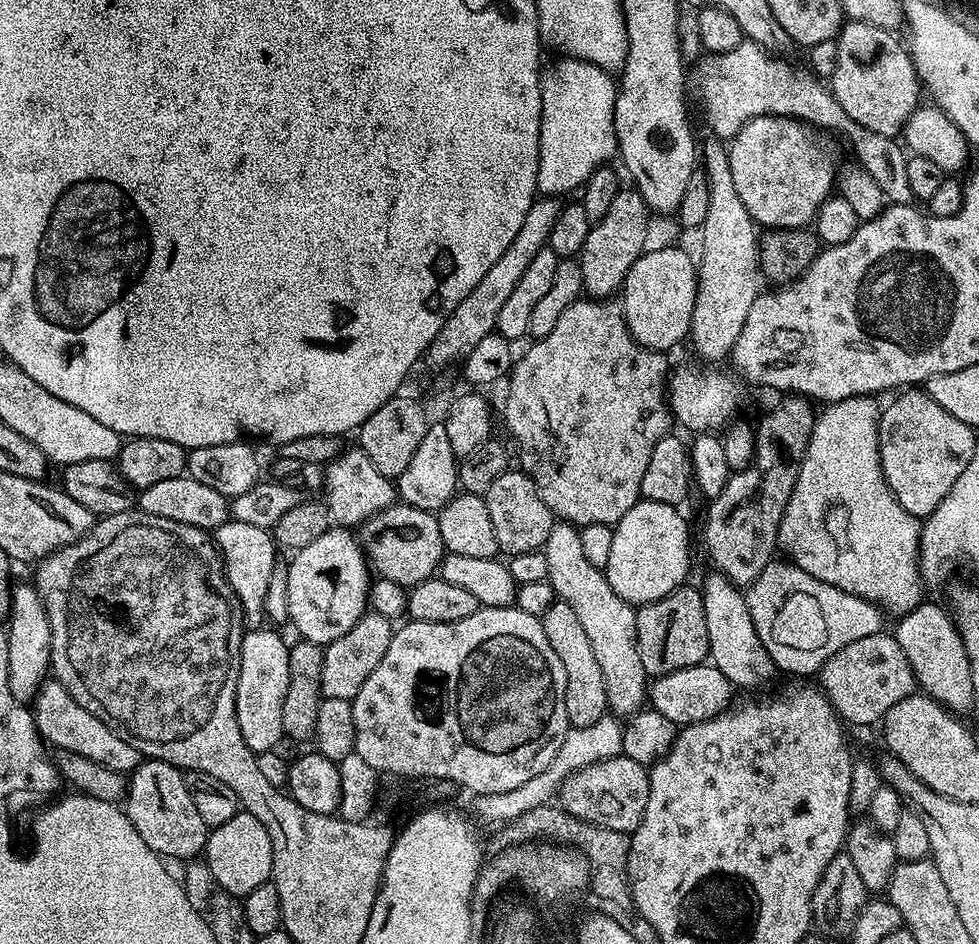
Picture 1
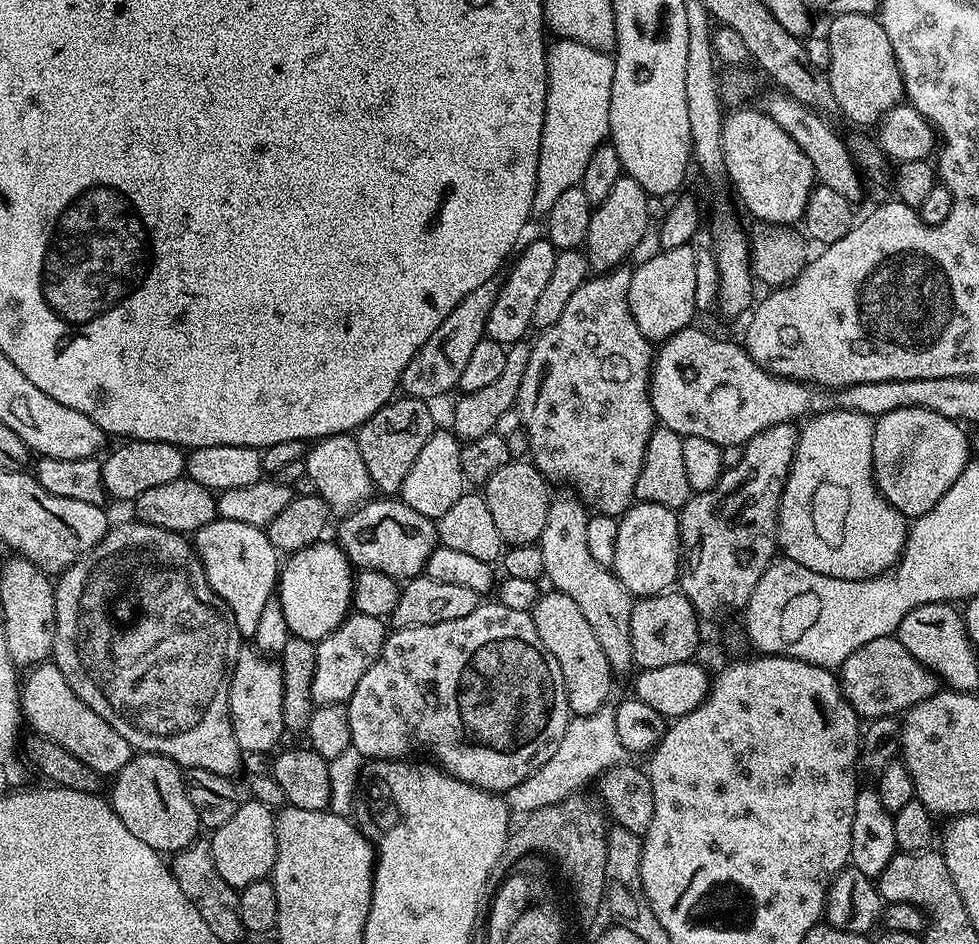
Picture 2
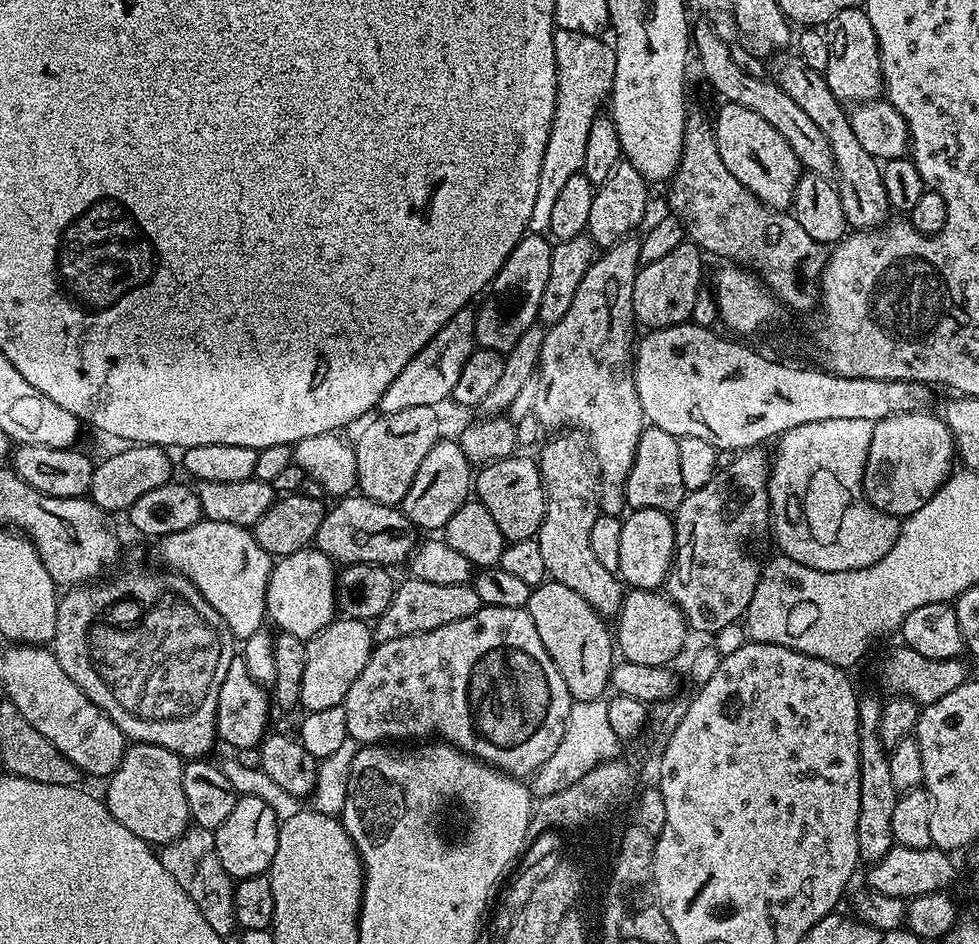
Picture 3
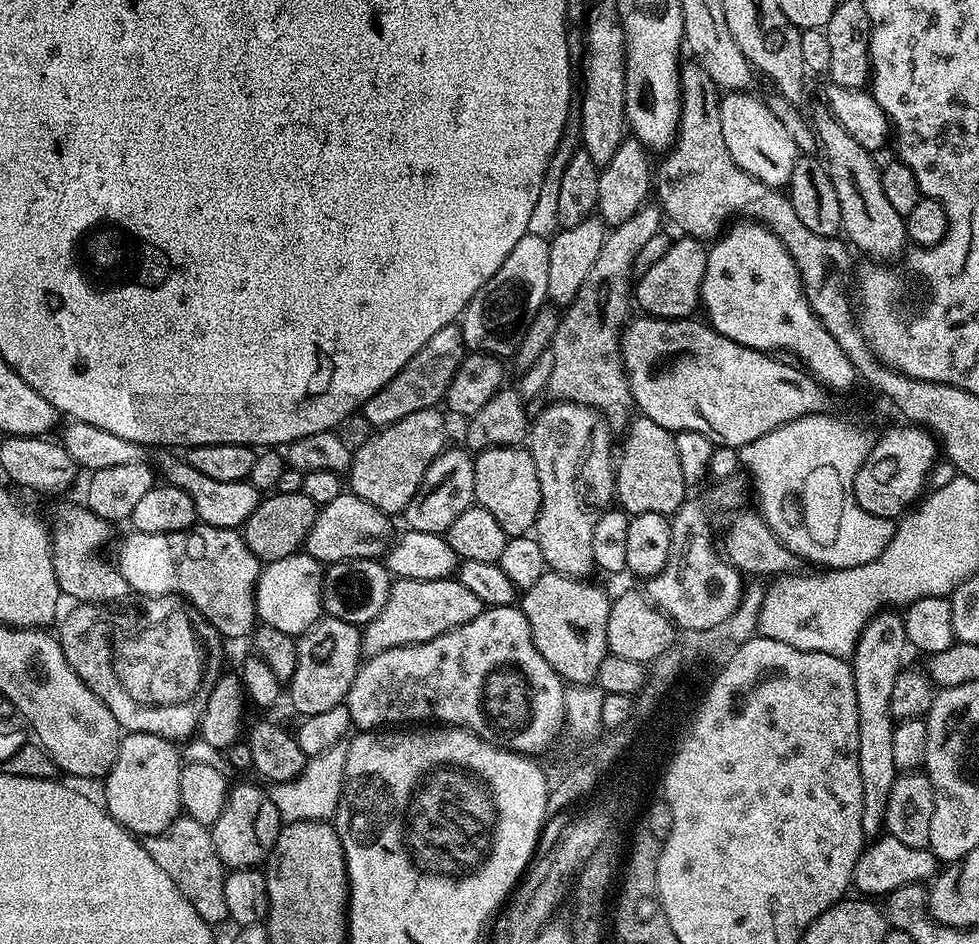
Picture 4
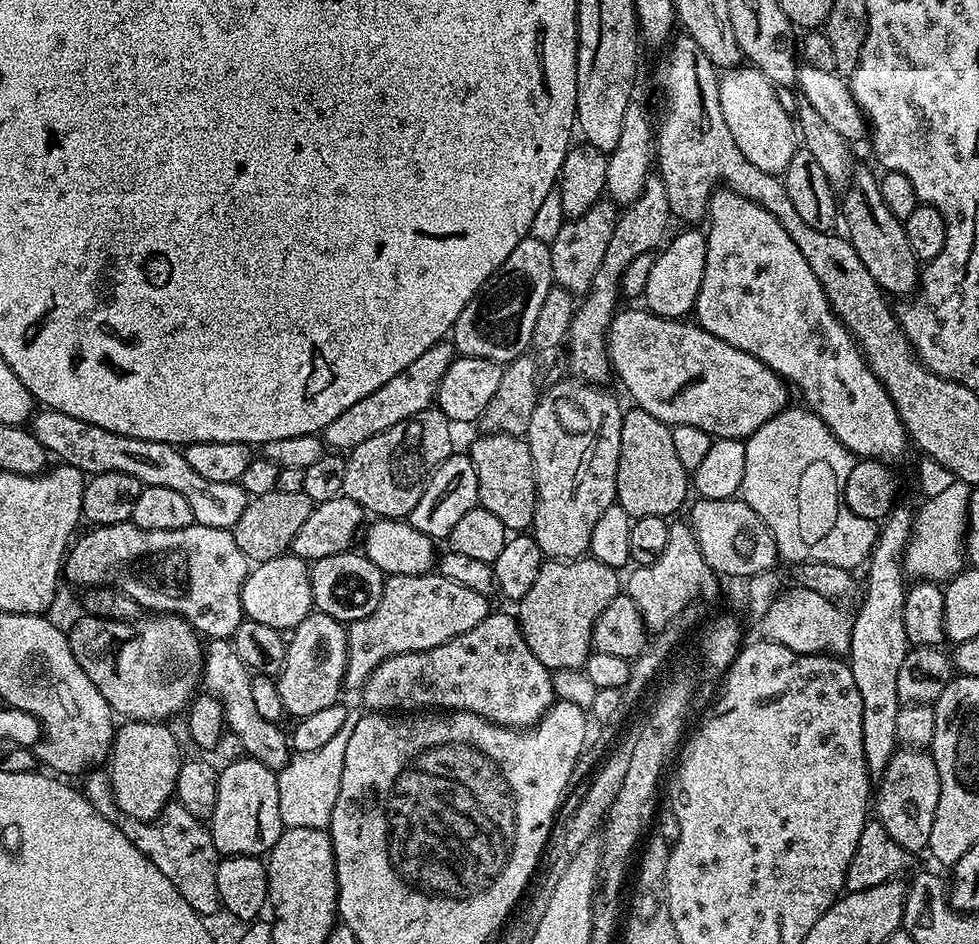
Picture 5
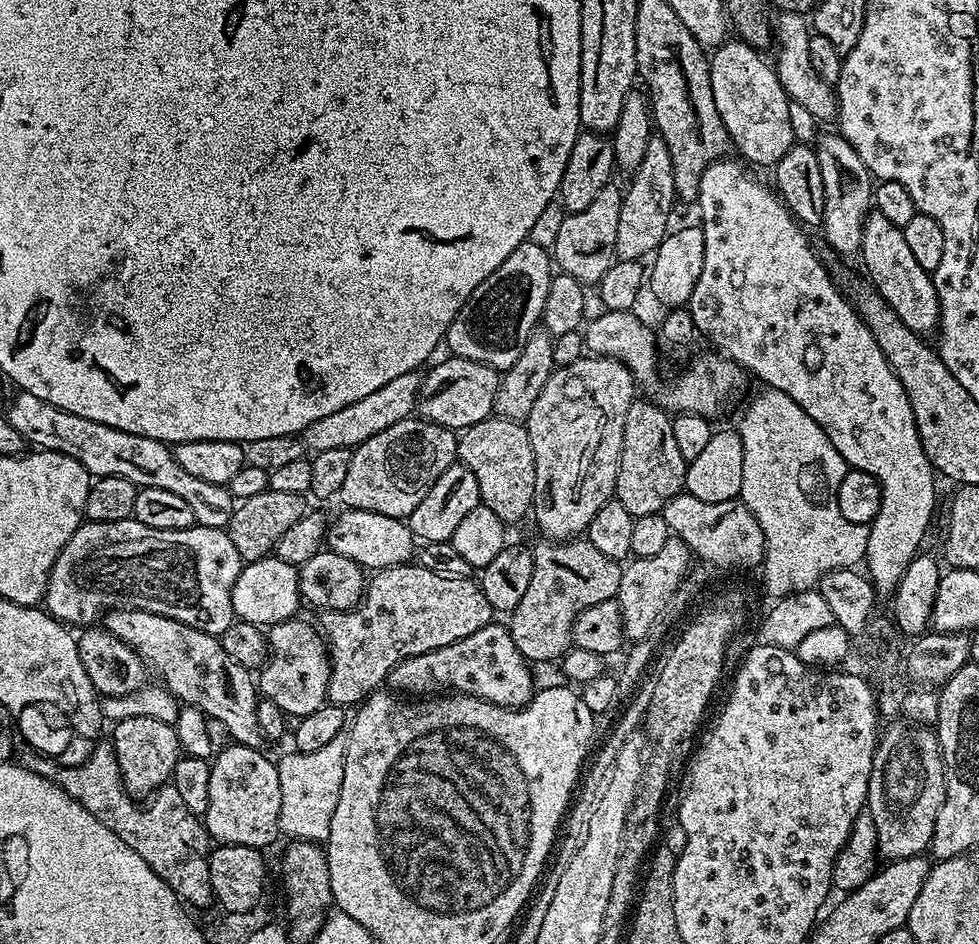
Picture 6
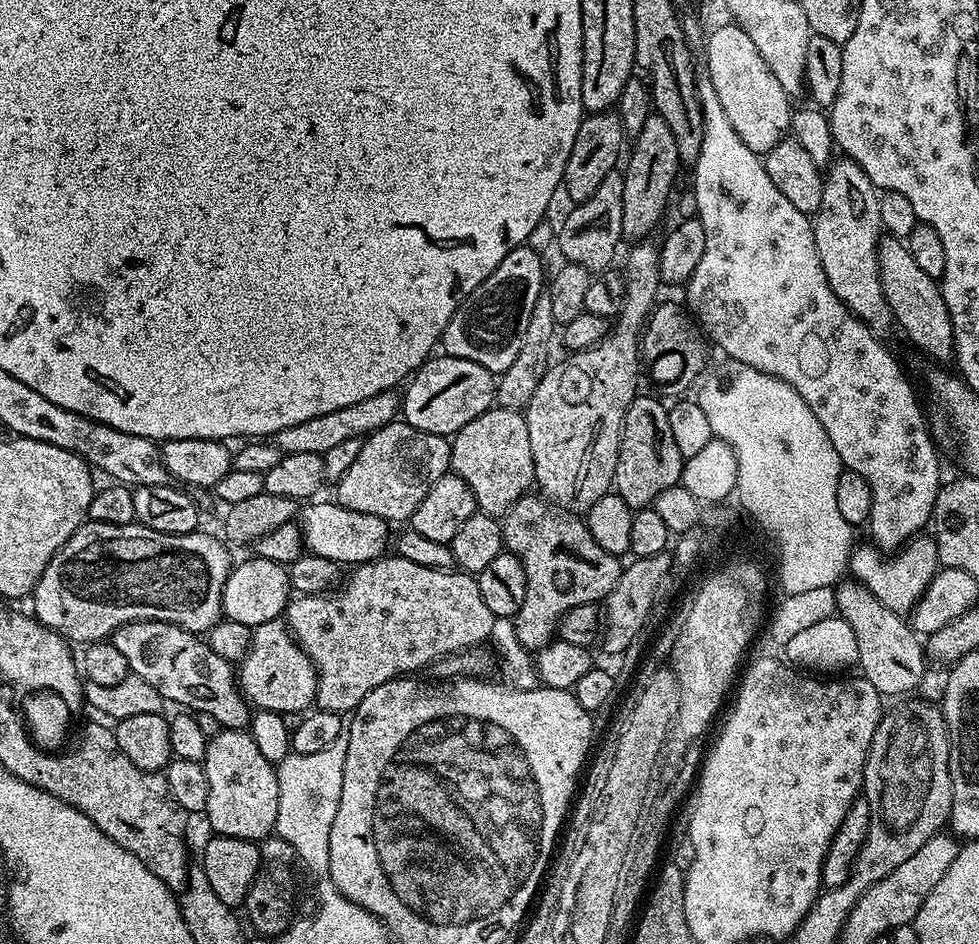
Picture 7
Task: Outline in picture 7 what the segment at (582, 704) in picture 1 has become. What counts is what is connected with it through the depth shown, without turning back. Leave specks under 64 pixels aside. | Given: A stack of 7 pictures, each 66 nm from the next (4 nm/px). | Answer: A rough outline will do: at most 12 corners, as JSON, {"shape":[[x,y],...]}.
{"shape":[[523,496],[502,517],[526,570],[520,647],[551,644],[574,606],[614,590],[621,561],[579,515]]}

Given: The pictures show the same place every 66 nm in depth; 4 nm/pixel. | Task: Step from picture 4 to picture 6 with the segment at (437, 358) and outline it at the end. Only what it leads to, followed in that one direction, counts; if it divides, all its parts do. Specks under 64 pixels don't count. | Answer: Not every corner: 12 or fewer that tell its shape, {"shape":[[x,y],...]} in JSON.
{"shape":[[401,374],[302,433],[315,454],[356,448],[417,411],[422,376]]}

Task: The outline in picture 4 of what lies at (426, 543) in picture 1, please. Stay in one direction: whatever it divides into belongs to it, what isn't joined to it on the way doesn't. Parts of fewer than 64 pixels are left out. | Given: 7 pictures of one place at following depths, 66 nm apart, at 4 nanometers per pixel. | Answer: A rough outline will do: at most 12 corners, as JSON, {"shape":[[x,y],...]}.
{"shape":[[345,490],[303,551],[324,566],[383,557],[389,513]]}

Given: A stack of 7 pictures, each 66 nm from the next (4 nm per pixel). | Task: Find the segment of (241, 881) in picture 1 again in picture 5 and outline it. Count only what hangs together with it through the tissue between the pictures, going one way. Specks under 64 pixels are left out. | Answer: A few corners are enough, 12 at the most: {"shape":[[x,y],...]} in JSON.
{"shape":[[251,758],[218,772],[221,857],[263,857],[285,829],[277,773]]}

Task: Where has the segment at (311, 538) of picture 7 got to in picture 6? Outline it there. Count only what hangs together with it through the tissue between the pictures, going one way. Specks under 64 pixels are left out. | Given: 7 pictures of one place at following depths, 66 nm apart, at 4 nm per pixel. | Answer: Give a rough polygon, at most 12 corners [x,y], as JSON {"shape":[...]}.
{"shape":[[357,508],[326,528],[334,554],[365,570],[407,564],[404,520]]}

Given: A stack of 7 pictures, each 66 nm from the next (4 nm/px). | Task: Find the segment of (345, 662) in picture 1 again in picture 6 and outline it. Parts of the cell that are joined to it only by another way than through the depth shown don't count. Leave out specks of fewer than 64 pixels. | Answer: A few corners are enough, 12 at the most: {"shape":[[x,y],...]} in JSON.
{"shape":[[301,618],[267,629],[258,692],[289,717],[326,703],[328,645]]}

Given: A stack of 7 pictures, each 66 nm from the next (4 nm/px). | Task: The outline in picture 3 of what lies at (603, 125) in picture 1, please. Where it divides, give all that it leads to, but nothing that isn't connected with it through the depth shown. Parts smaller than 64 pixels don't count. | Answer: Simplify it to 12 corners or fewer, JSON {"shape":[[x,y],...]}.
{"shape":[[554,32],[554,122],[528,232],[548,232],[611,93],[616,50]]}

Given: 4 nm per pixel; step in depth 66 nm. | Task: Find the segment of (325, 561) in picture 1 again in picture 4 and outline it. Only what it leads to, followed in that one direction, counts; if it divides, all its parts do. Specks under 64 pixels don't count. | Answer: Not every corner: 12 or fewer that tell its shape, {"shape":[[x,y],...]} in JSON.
{"shape":[[301,550],[256,580],[260,624],[293,638],[322,615],[325,569]]}

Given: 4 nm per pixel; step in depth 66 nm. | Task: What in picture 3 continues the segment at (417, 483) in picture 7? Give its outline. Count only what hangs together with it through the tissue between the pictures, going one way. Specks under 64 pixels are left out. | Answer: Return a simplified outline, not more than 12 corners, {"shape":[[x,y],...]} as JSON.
{"shape":[[436,408],[377,415],[354,440],[359,495],[403,505],[441,439]]}

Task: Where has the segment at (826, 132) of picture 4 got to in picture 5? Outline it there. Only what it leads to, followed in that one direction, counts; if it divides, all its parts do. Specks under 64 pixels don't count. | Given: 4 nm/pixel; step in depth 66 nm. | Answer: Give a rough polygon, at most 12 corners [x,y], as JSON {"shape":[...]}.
{"shape":[[857,167],[842,196],[846,239],[889,297],[917,291],[904,221]]}

